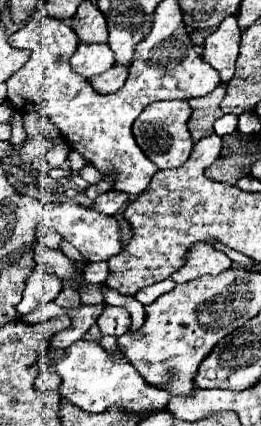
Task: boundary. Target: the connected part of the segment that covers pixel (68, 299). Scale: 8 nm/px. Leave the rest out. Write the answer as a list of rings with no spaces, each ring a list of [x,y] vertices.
[[[63,286],[63,290],[59,292],[59,296],[54,302],[66,309],[79,308],[81,305],[79,294],[75,294],[75,288],[71,288],[71,286]]]

